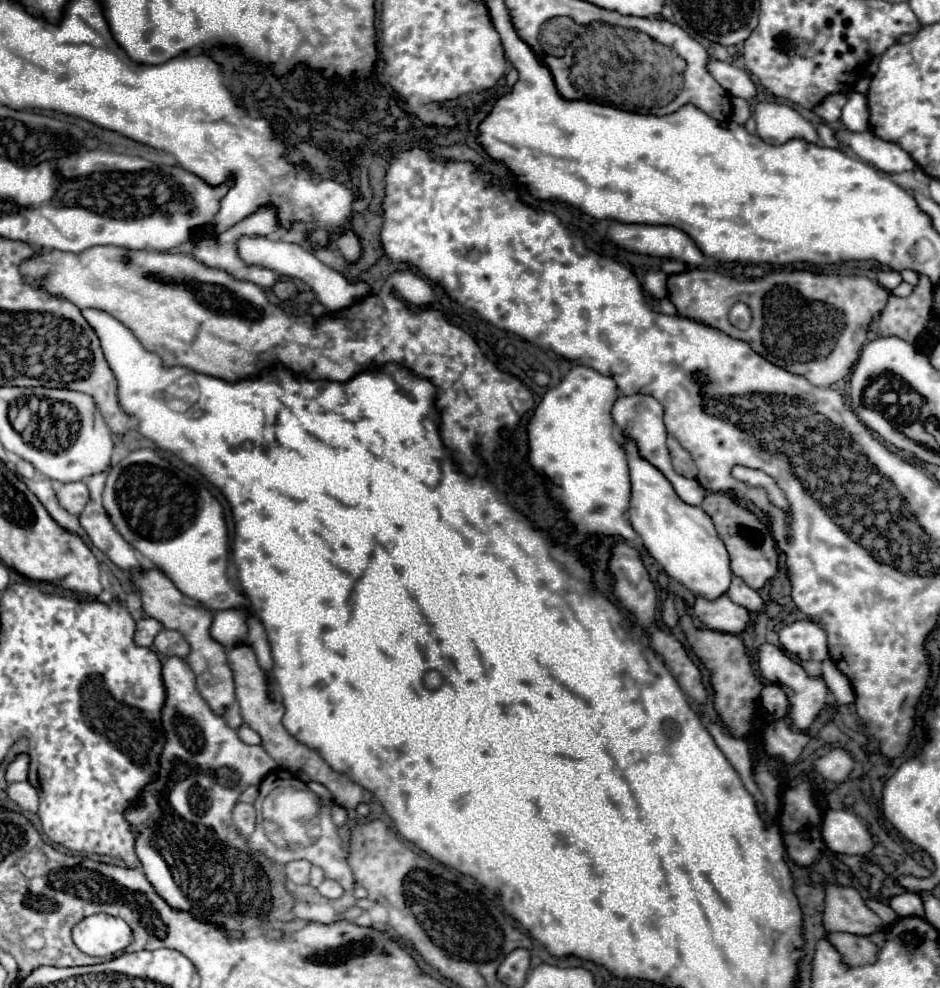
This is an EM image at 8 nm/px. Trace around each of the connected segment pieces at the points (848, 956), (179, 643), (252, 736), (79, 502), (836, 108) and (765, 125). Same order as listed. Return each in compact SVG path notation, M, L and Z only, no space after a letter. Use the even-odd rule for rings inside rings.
M830 932L828 940L844 956L844 962L848 966L866 966L866 964L872 964L874 960L878 960L878 946L864 936Z
M162 630L158 632L158 636L154 638L154 644L152 648L160 654L160 656L178 656L178 658L184 658L190 650L188 642L182 638L180 632L174 632L174 630Z
M242 724L240 728L238 728L238 736L240 736L240 740L244 740L246 744L252 744L252 746L258 746L258 744L262 744L262 738L258 736L258 732L254 732L250 726L246 726L246 724Z
M68 482L62 484L56 492L60 504L70 512L70 514L80 514L82 508L86 508L86 500L90 500L90 492L84 482Z
M832 94L826 96L826 100L822 100L822 104L818 104L818 108L814 108L814 112L824 120L824 122L836 122L840 120L840 112L842 106L846 104L846 96L844 94Z
M758 102L754 106L756 132L768 144L784 144L792 138L802 138L806 142L816 142L816 128L804 120L796 110L784 104Z

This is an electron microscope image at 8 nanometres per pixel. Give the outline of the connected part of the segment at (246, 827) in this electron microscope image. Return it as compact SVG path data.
M238 802L234 806L234 812L232 812L232 820L236 824L236 828L242 832L242 834L252 834L254 832L254 826L256 826L256 812L252 808L252 804L242 804Z

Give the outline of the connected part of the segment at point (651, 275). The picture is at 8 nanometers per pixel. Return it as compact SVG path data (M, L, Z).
M648 272L644 278L644 290L648 290L654 298L666 298L666 274L664 272Z

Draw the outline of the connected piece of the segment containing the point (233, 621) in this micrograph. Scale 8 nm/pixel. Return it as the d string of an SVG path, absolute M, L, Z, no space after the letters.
M242 610L214 612L210 636L214 636L214 640L218 640L226 648L240 644L248 633L247 615L248 612Z

